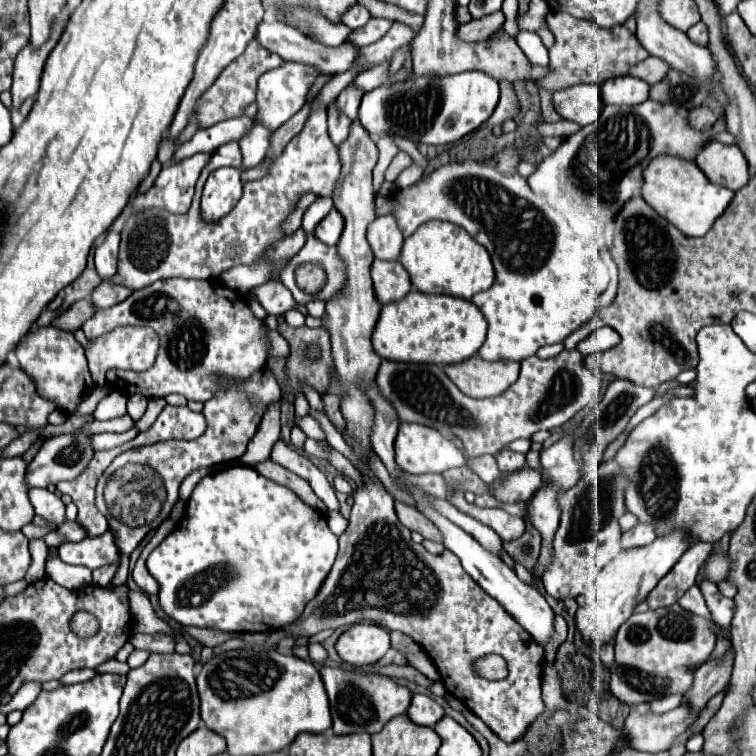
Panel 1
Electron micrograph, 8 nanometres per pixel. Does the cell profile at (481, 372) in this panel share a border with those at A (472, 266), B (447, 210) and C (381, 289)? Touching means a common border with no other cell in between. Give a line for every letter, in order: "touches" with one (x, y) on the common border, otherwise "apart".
A: apart
B: touches (498, 359)
C: apart

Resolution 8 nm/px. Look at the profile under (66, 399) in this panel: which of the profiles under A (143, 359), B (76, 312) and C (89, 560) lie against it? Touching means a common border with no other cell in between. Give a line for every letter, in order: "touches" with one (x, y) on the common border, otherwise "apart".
A: touches (88, 368)
B: touches (61, 329)
C: apart

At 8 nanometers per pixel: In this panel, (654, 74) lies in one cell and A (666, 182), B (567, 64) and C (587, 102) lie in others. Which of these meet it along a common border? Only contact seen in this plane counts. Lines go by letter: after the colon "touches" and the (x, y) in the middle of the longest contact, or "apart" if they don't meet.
A: apart
B: touches (638, 63)
C: apart

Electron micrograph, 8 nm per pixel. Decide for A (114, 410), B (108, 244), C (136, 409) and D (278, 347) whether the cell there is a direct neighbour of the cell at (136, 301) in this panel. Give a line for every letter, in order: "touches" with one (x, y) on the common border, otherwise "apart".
A: touches (120, 392)
B: apart
C: touches (138, 394)
D: touches (266, 342)

